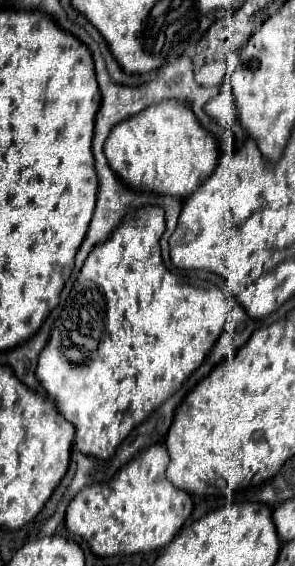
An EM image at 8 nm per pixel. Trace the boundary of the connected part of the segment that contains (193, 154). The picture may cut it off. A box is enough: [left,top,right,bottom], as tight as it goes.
[104,100,218,198]

